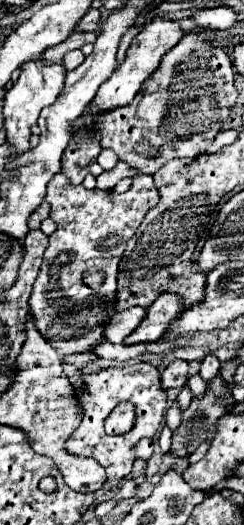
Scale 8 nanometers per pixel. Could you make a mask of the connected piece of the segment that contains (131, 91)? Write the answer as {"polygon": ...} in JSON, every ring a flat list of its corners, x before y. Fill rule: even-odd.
{"polygon":[[154,18,152,22,148,22,148,24,144,26,144,30,132,40,132,44,130,44,130,48,128,48,128,52,126,52,124,64,122,64,118,70,114,70,114,74,98,88,98,94,96,94,96,98,94,98,90,104,92,104,92,106,98,106,98,108,102,108,102,110,110,110,110,108,116,108,116,106,130,104,130,102,134,100,134,96,138,94,142,82,158,68,162,56,164,56,168,50,172,50,172,48,180,42,182,36,184,36,184,30,182,30,182,26,180,26,178,22,174,22,174,20]]}

